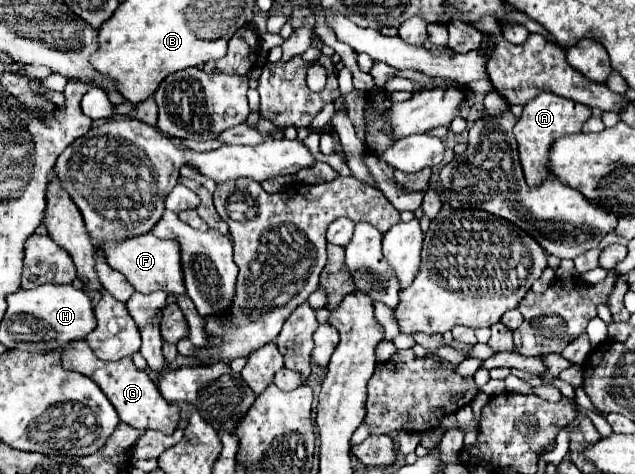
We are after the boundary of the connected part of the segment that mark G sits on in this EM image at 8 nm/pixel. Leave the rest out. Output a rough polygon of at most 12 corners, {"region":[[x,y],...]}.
{"region":[[70,341],[64,369],[100,385],[120,421],[170,435],[178,407],[132,359],[102,361]]}

